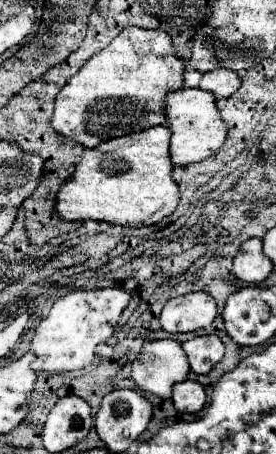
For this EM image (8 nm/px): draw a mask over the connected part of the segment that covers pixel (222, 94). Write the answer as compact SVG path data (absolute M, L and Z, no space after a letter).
M213 69L209 73L203 73L201 77L201 89L207 89L215 95L215 99L225 99L233 95L241 85L241 79L235 71L229 69Z

